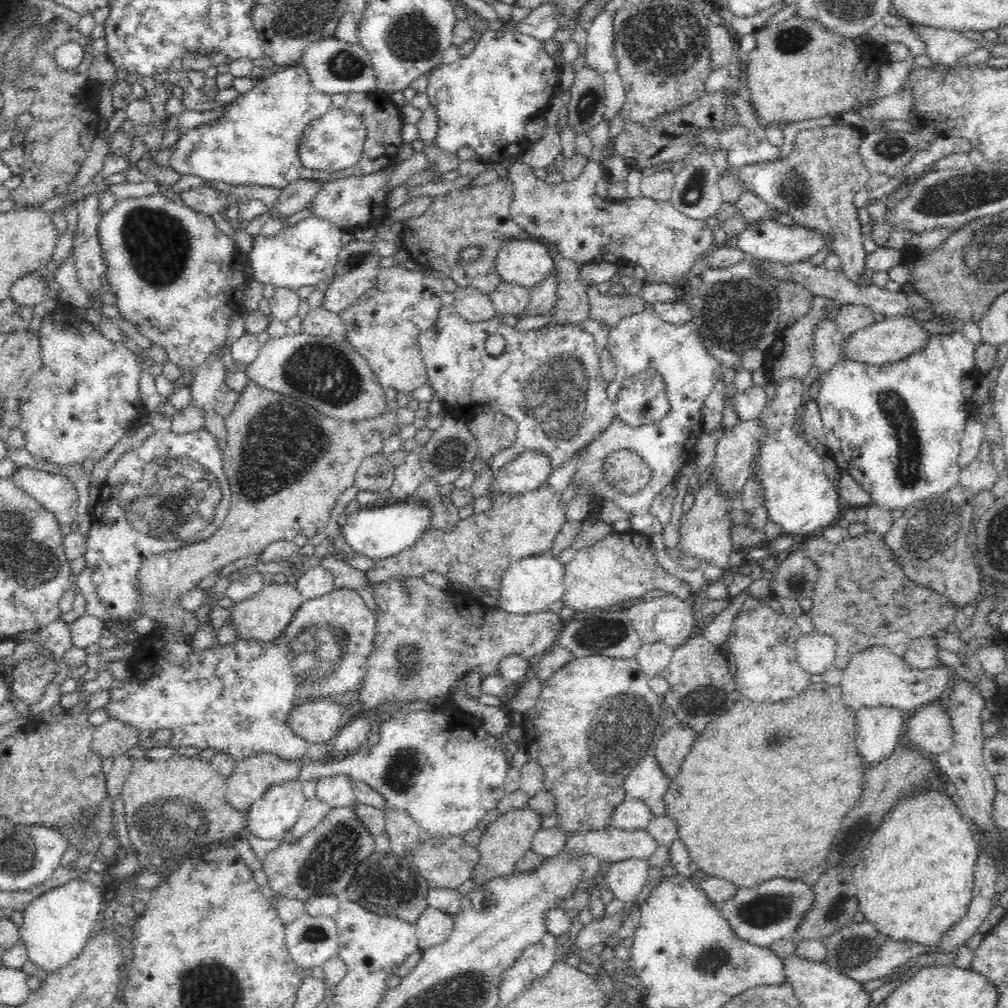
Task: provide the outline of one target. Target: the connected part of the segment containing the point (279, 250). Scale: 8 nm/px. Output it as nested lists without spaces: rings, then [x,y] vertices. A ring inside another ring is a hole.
[[[310,216],[293,225],[282,227],[275,236],[266,237],[260,233],[252,240],[252,249],[249,252],[249,267],[253,278],[264,284],[273,284],[277,288],[299,289],[302,286],[324,286],[335,274],[336,264],[339,254],[343,248],[342,238],[343,230],[332,224],[330,220],[320,217]]]

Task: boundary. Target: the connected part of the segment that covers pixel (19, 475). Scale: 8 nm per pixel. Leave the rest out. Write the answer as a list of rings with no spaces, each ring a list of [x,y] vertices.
[[[19,466],[11,479],[46,511],[54,514],[60,525],[77,520],[78,494],[74,484],[62,473],[54,475],[29,466]]]

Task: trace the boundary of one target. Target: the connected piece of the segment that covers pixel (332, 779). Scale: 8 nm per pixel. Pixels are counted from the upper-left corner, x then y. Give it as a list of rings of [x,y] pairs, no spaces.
[[[348,774],[320,777],[313,783],[315,796],[331,808],[356,804],[357,798],[352,788],[352,781],[354,779]]]

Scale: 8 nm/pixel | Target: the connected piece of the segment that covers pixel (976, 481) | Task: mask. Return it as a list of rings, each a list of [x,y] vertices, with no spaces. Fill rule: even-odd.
[[[987,441],[980,448],[978,456],[968,466],[961,469],[959,483],[972,493],[991,490],[999,478],[992,463],[991,449],[992,446]]]

